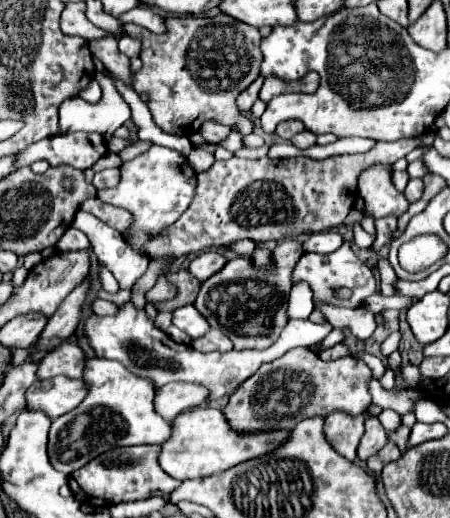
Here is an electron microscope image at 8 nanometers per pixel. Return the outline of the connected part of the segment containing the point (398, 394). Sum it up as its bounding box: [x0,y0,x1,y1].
[369,380,429,414]

